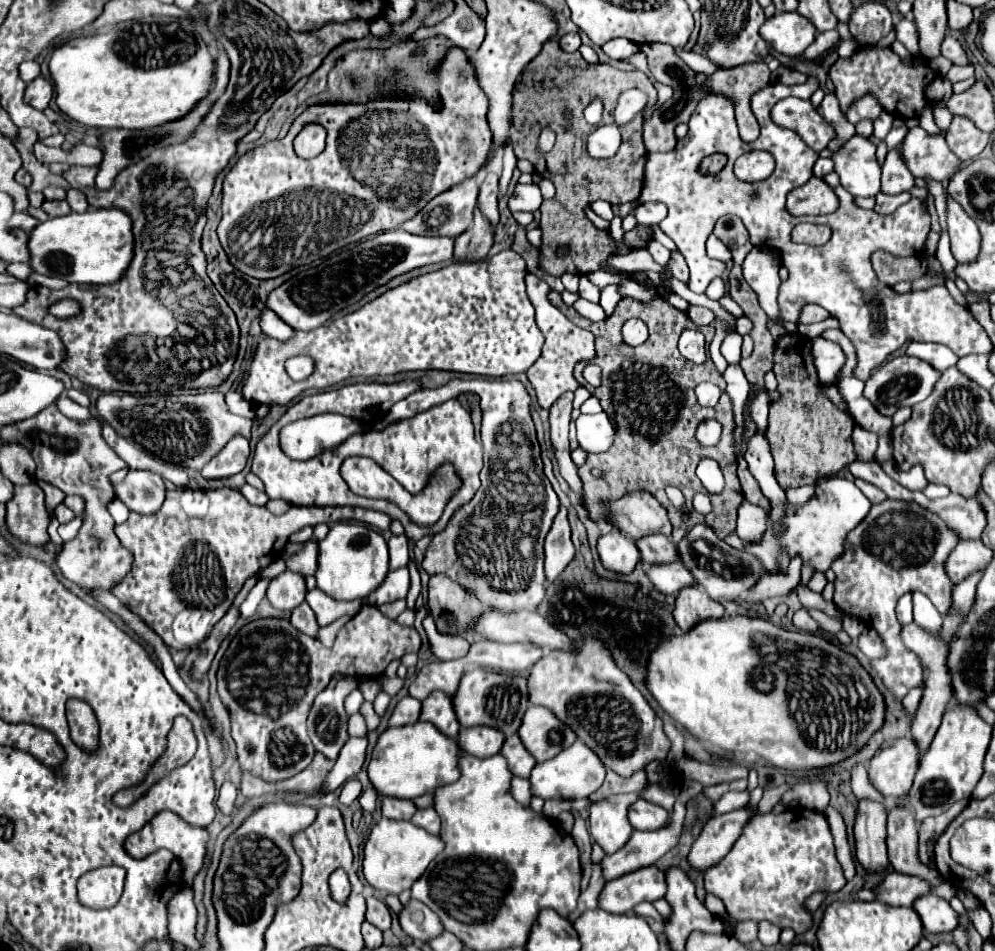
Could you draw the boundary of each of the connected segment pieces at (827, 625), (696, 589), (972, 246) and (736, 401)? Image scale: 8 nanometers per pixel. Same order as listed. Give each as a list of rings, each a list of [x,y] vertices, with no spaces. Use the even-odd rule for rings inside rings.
[[[809,610],[809,614],[813,616],[813,620],[819,624],[821,630],[825,632],[831,632],[831,634],[837,634],[841,630],[841,618],[833,618],[833,616],[827,616],[825,612],[821,610]]]
[[[689,586],[687,590],[681,590],[681,594],[677,594],[673,616],[681,632],[689,632],[703,620],[721,618],[723,606],[711,600],[709,594],[701,590],[701,586]]]
[[[949,194],[947,200],[947,234],[951,238],[951,252],[957,262],[973,262],[979,254],[979,230],[977,224],[969,218],[961,204],[957,204]]]
[[[727,366],[727,370],[723,372],[725,380],[727,380],[727,394],[733,400],[733,410],[735,410],[735,422],[737,422],[737,430],[735,430],[735,440],[737,440],[737,452],[739,452],[739,444],[741,444],[741,432],[743,432],[743,402],[749,394],[749,382],[741,370],[741,366]]]

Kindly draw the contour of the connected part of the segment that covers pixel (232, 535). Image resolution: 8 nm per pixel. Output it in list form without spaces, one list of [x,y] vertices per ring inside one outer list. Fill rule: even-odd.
[[[173,488],[167,490],[165,502],[155,514],[131,512],[127,522],[115,526],[117,538],[135,556],[135,562],[113,594],[147,622],[167,646],[179,648],[181,642],[183,648],[195,648],[225,614],[223,596],[233,598],[249,576],[255,576],[263,566],[277,560],[283,554],[289,534],[305,526],[341,520],[363,522],[377,530],[389,530],[391,526],[387,514],[359,506],[291,506],[289,512],[273,516],[263,506],[249,504],[233,488]],[[207,592],[211,592],[209,604],[205,602]],[[203,604],[205,608],[195,608]]]

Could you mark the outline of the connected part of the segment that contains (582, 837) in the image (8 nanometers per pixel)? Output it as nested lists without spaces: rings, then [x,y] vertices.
[[[573,812],[573,814],[575,814],[575,826],[571,830],[571,838],[575,840],[575,844],[577,844],[579,852],[581,852],[581,868],[583,868],[581,890],[585,890],[587,884],[589,884],[589,878],[591,878],[591,866],[593,866],[593,862],[591,862],[591,836],[587,832],[585,820],[579,818],[577,812]]]

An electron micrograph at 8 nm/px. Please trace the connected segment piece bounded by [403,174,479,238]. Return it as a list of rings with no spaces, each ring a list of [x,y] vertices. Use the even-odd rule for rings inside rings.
[[[471,176],[453,188],[445,190],[443,194],[437,194],[415,218],[403,224],[403,228],[411,234],[433,234],[433,236],[457,236],[461,230],[467,230],[473,222],[473,210],[477,206],[477,196],[479,196],[479,176]]]

